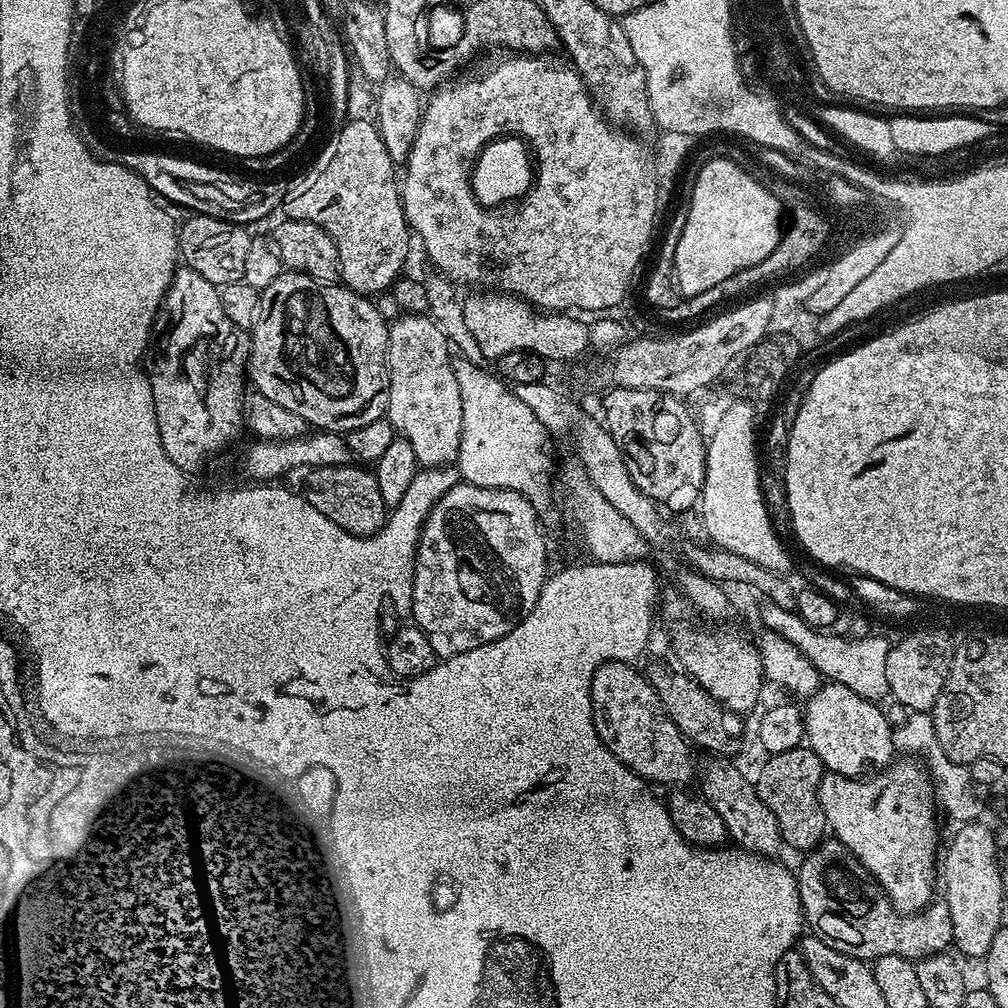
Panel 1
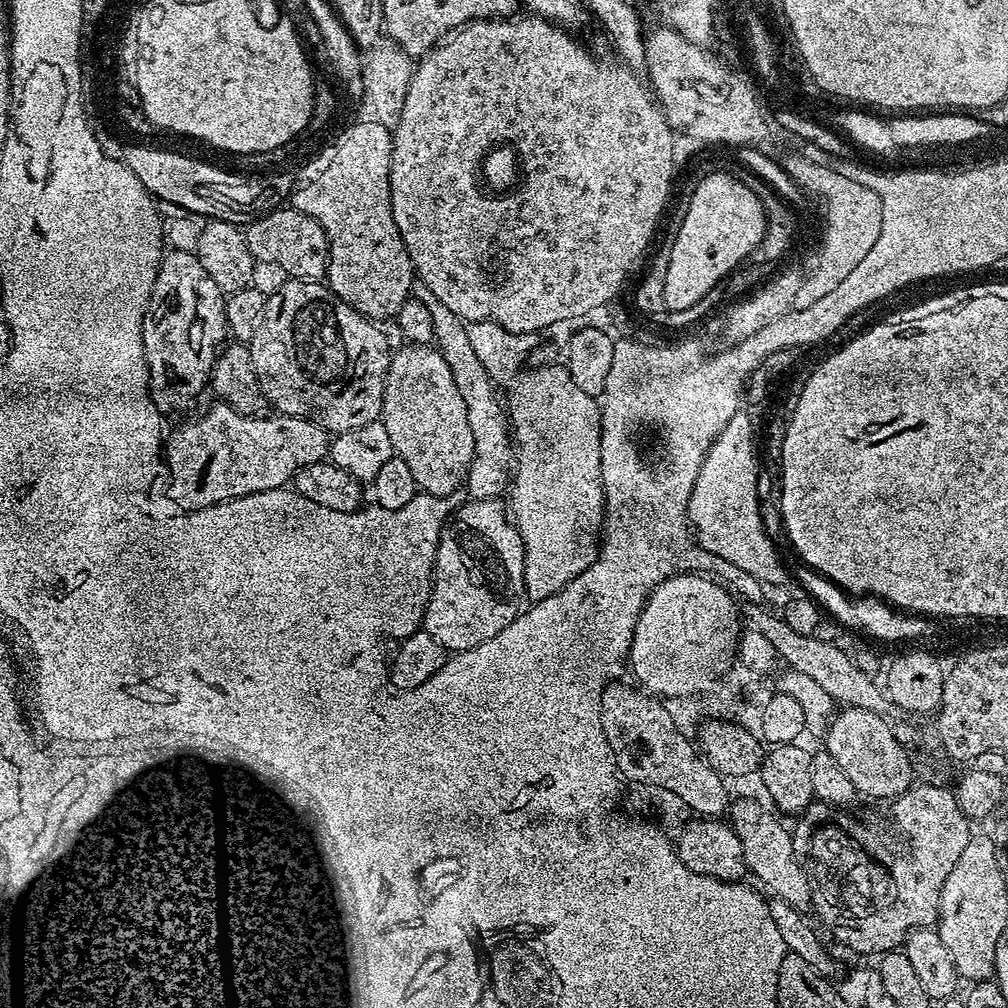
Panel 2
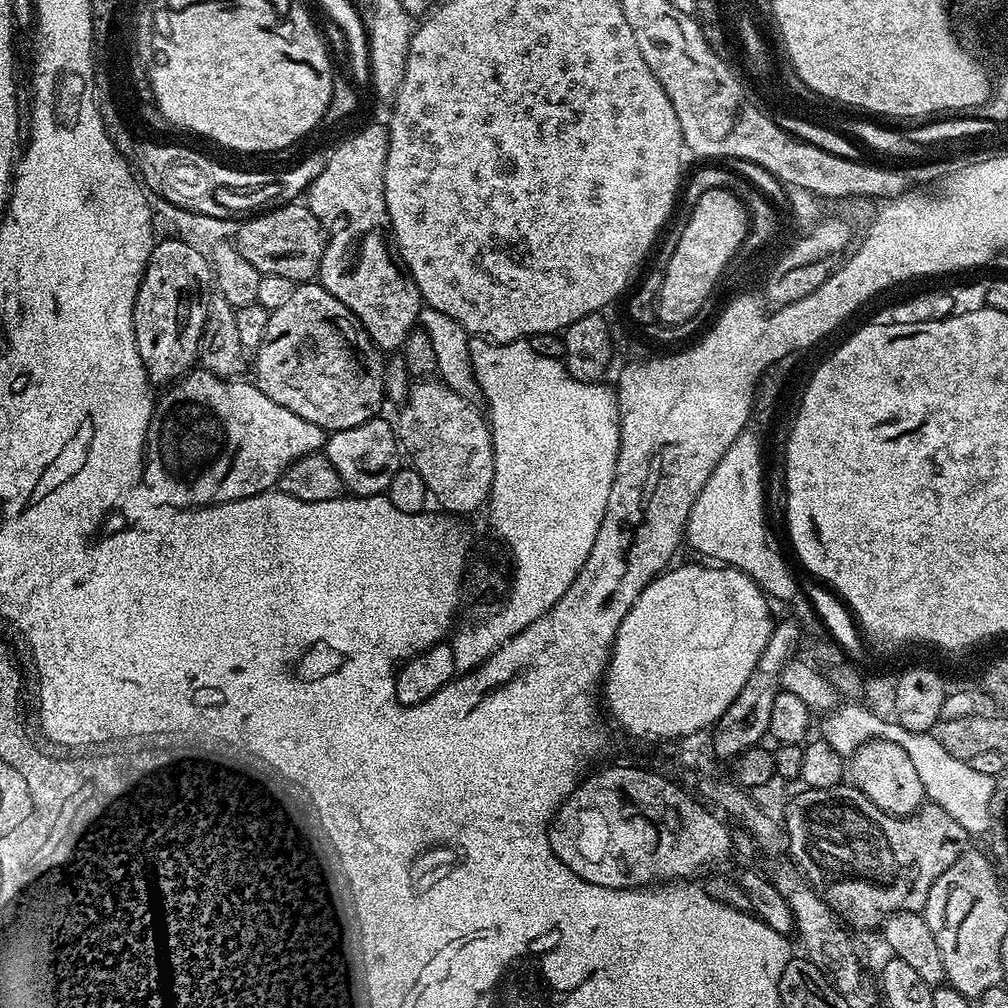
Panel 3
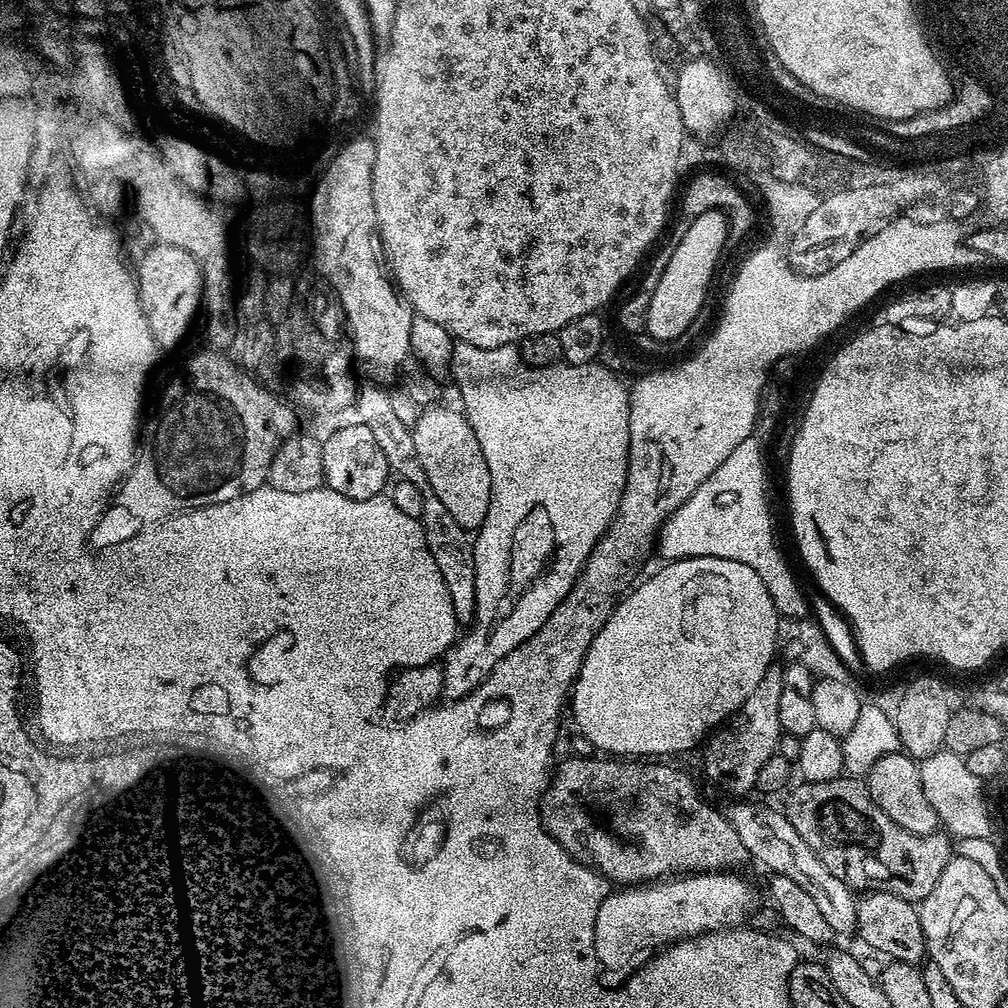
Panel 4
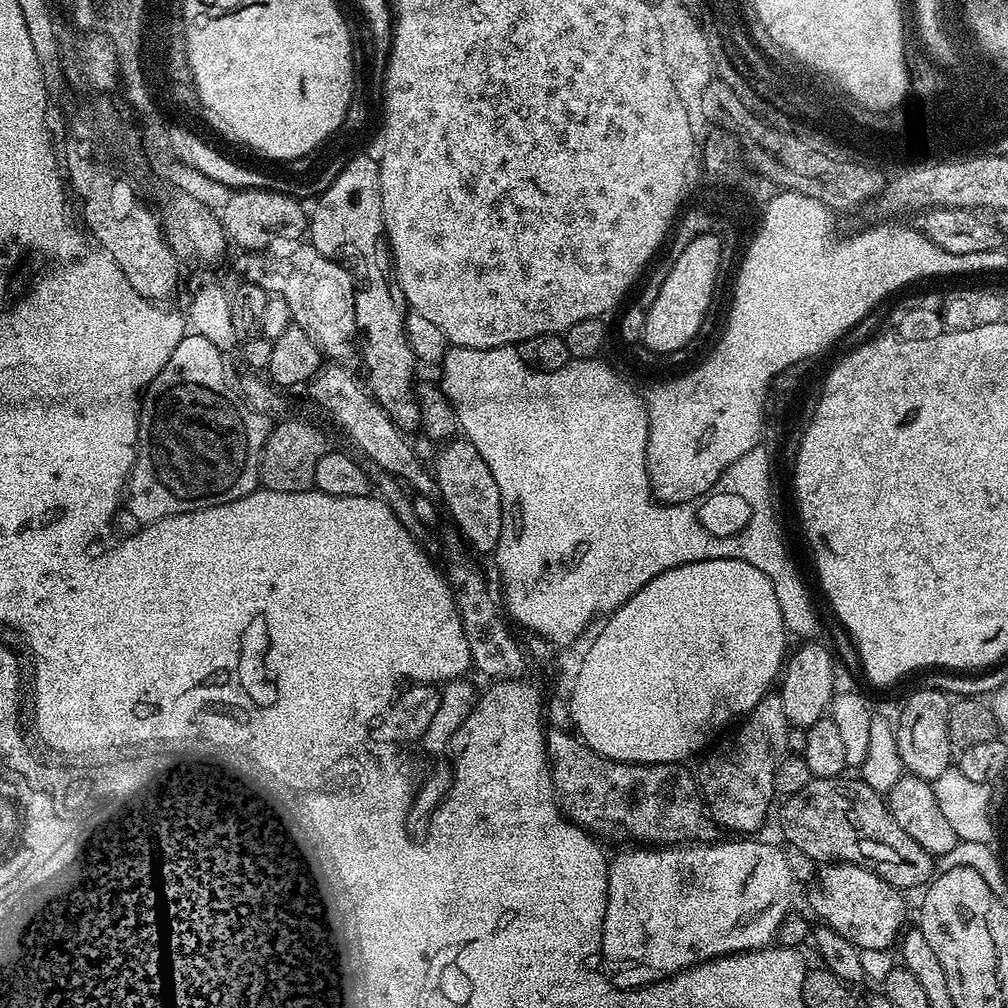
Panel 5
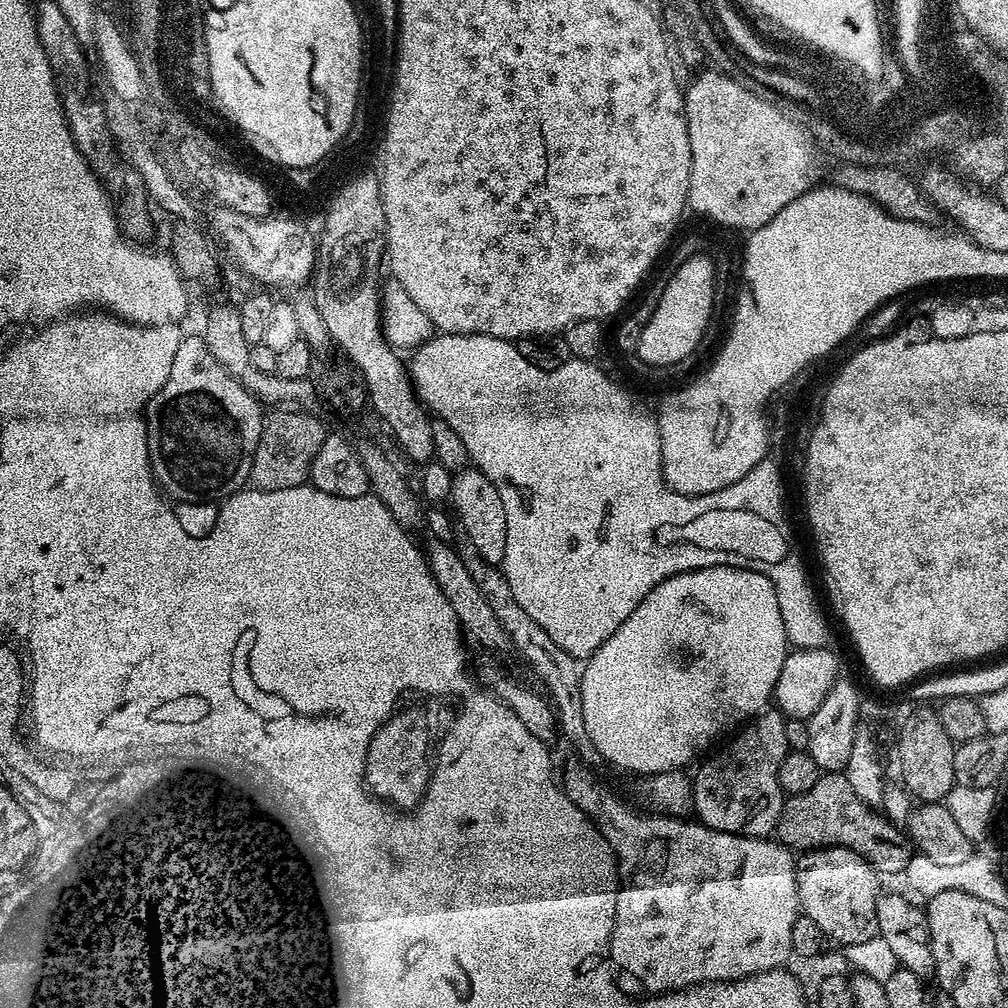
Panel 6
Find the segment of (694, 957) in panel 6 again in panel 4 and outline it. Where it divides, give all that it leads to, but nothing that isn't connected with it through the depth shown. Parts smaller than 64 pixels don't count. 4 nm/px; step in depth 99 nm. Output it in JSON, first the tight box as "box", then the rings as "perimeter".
{"box":[591,870,756,987],"perimeter":[[[729,870],[726,872],[694,872],[676,874],[671,878],[641,882],[635,886],[624,886],[620,892],[609,891],[598,906],[598,914],[591,921],[594,926],[595,961],[602,969],[602,980],[607,987],[623,986],[637,969],[643,968],[661,950],[674,946],[690,936],[701,936],[703,932],[719,932],[726,928],[743,925],[756,912],[756,892],[748,880]]]}

